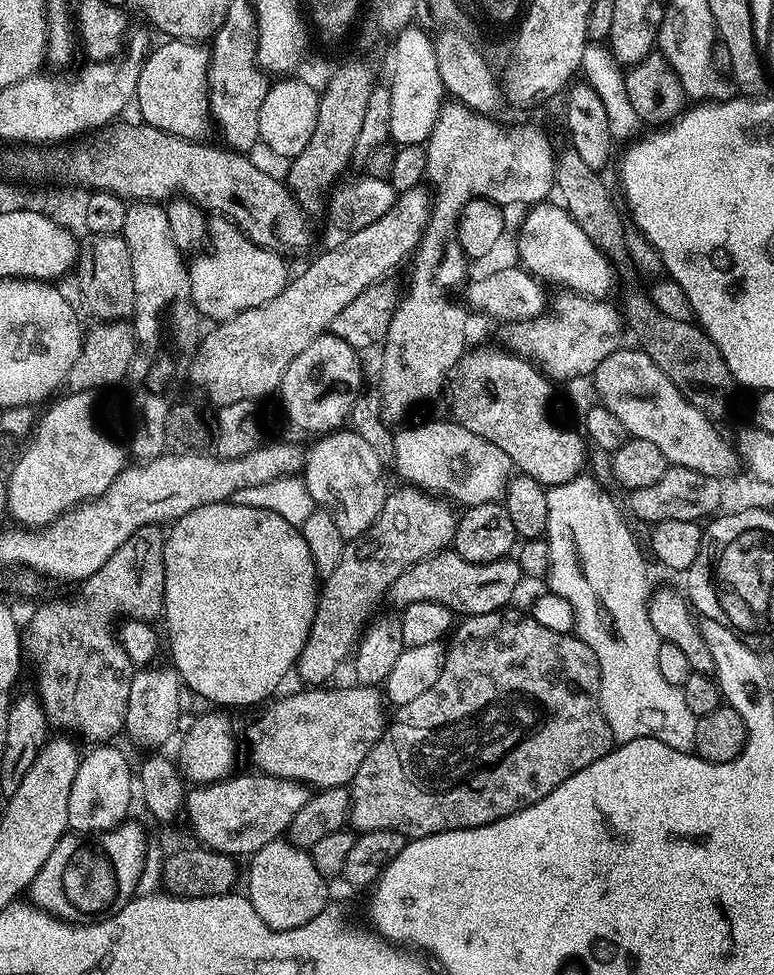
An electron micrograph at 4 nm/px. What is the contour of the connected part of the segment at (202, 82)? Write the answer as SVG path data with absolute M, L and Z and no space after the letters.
M169 39L164 43L168 44L160 44L153 52L149 51L140 65L134 97L135 107L140 107L139 119L184 140L199 141L208 128L208 120L210 122L209 49L203 43L191 40Z

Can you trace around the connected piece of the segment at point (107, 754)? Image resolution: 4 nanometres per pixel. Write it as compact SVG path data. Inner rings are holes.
M96 746L93 752L84 752L70 786L68 827L76 834L110 832L129 815L128 806L134 796L134 768L116 746Z

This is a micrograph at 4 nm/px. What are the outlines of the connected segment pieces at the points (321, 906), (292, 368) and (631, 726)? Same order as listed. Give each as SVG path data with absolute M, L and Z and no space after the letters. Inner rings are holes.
M281 838L271 840L262 850L252 853L250 857L252 865L248 868L248 889L246 895L248 901L254 906L258 918L266 922L274 930L294 930L298 926L306 926L319 912L323 912L329 907L328 884L329 881L314 866L311 855L303 848L295 848L293 844L288 843L287 839Z
M325 334L314 338L282 374L278 397L284 403L284 412L296 428L304 432L327 434L345 427L353 415L347 403L365 387L362 360L357 349L352 348L342 338Z
M614 642L610 644L612 646L608 648L594 650L594 654L598 658L600 667L600 709L610 726L613 741L623 742L639 736L658 738L658 742L666 742L666 746L674 750L691 753L696 747L698 718L690 714L690 706L686 706L683 691L666 682L666 678L662 678L662 673L658 671L658 664L652 662L653 652L648 652L648 662L646 662L646 650L624 650L624 648L614 648Z

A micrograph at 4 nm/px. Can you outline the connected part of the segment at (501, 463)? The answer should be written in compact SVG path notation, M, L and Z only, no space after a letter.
M448 420L402 429L396 436L396 468L408 479L405 481L415 482L421 489L432 492L442 488L462 506L497 503L508 491L508 483L514 475L512 459L506 450L498 450L494 442L486 442L486 438L478 438L478 434L470 434L470 430Z

